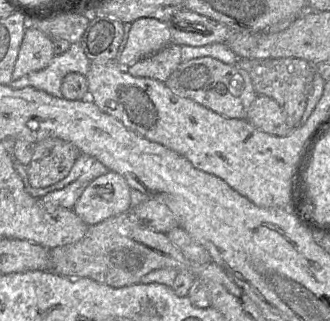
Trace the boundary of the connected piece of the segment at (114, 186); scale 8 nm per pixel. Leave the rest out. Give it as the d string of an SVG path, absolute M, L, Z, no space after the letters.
M109 170L86 186L72 209L88 226L97 224L128 212L131 209L130 191L125 178Z

